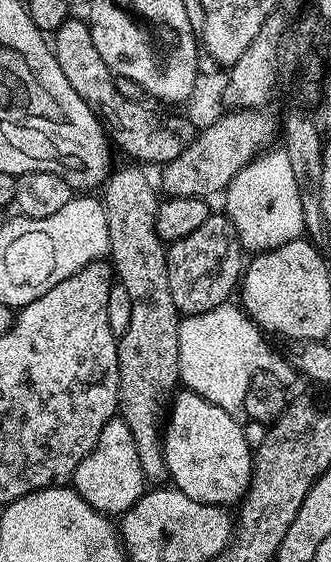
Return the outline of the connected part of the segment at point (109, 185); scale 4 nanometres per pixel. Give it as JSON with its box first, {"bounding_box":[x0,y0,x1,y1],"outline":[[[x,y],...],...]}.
{"bounding_box":[102,163,181,483],"outline":[[[128,163],[125,169],[119,169],[109,173],[102,186],[106,227],[110,231],[108,252],[114,266],[114,277],[119,285],[130,291],[130,327],[126,327],[116,346],[120,368],[118,413],[124,418],[126,427],[130,427],[130,435],[134,435],[134,447],[138,447],[138,459],[145,478],[160,483],[168,477],[168,468],[164,462],[162,429],[159,424],[156,426],[156,412],[163,401],[164,404],[171,402],[181,384],[178,363],[180,326],[174,299],[170,295],[166,245],[156,234],[157,186],[153,178],[151,181],[143,173],[144,169],[135,164]]]}

